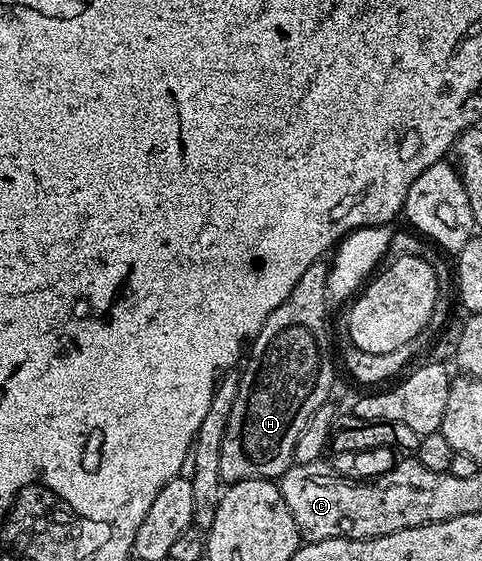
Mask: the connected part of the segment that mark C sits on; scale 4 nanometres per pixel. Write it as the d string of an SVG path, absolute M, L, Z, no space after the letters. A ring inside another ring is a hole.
M405 457L397 471L390 475L381 475L378 479L353 485L351 480L344 479L331 464L325 462L294 462L279 479L283 501L295 521L298 536L305 543L328 539L374 539L380 535L411 529L413 519L397 519L397 511L409 503L409 499L401 499L401 495L409 495L409 491L413 491L413 483L417 483L417 491L425 491L425 495L433 491L433 499L437 499L433 507L441 511L441 491L445 491L448 471L437 473L437 479L429 479L429 475L435 473L425 469L425 483L421 483L421 479L417 479L417 471L421 471L423 465L416 458ZM433 483L441 483L441 487L433 487Z

